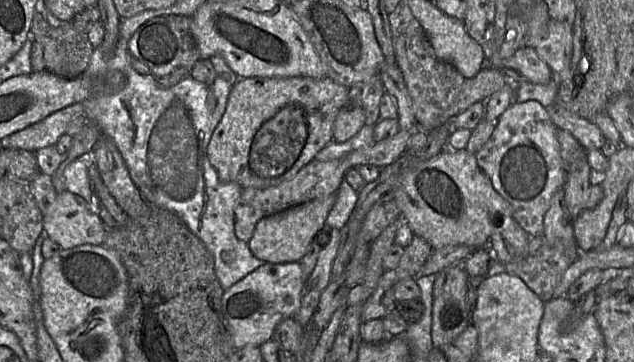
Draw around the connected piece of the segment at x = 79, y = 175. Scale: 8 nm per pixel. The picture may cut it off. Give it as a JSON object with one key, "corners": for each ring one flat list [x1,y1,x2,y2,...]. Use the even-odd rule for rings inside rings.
{"corners":[[93,150,85,159,76,159,64,169,66,190,81,196,96,210,96,198,89,176,89,165,94,166]]}

